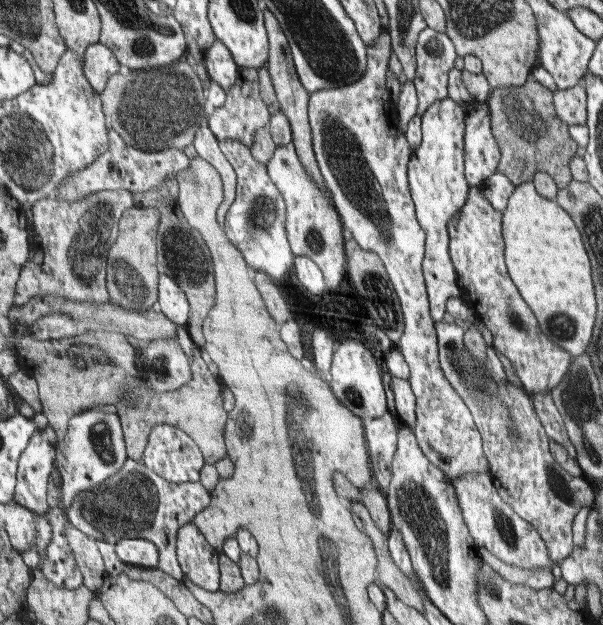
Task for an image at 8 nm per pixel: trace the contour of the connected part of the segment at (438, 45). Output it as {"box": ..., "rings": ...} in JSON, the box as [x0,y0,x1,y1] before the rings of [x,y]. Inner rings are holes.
{"box":[415,28,457,118],"rings":[[[432,28],[424,29],[416,44],[416,74],[415,85],[418,94],[417,114],[422,118],[425,109],[429,108],[435,101],[448,97],[448,76],[454,68],[457,58],[456,46],[446,33],[437,32]]]}

